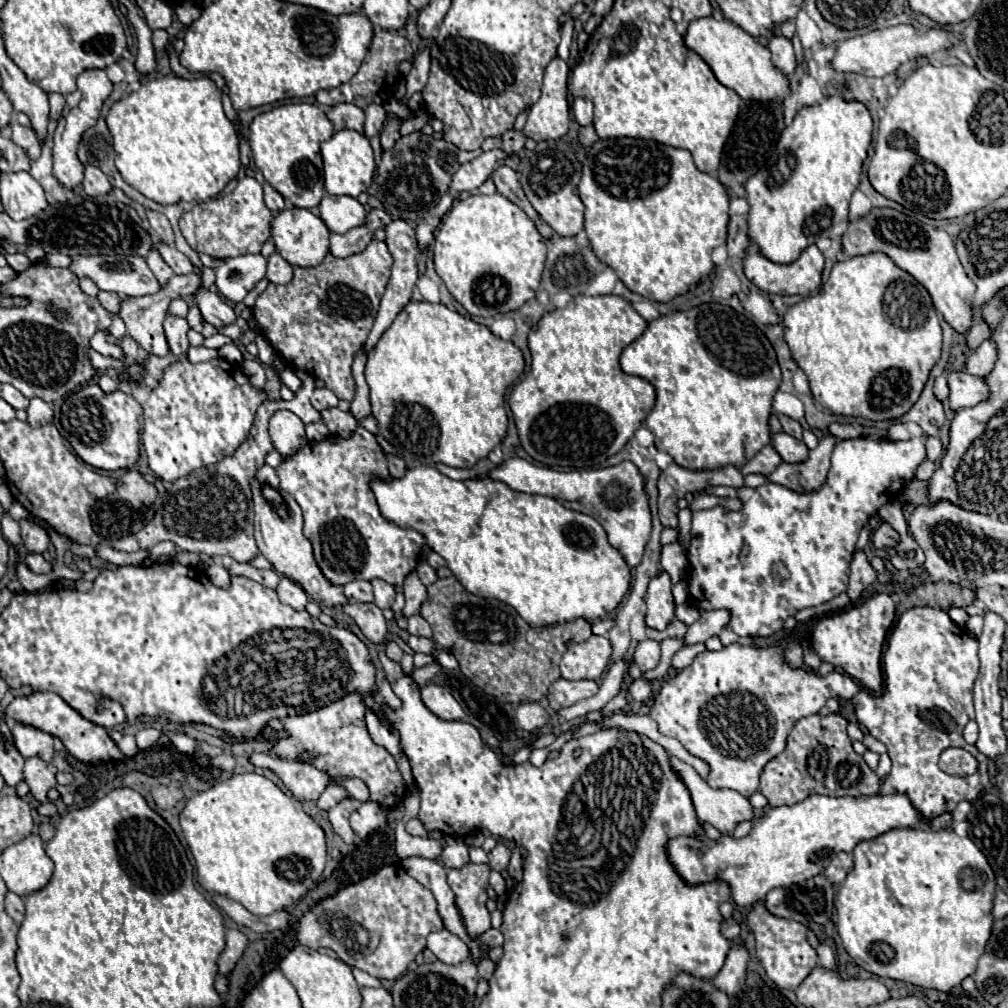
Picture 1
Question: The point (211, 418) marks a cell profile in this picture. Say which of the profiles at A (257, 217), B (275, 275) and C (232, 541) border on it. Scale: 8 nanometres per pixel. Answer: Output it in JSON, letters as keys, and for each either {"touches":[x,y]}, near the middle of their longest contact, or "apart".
{"A":"apart","B":"apart","C":{"touches":[229,454]}}

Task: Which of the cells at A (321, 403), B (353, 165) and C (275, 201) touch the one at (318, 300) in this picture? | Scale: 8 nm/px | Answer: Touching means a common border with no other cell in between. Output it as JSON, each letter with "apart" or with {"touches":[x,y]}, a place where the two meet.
{"A":{"touches":[332,391]},"B":"apart","C":"apart"}

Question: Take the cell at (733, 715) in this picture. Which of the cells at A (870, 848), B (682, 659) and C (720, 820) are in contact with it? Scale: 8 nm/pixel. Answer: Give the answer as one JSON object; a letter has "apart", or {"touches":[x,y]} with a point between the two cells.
{"A":"apart","B":{"touches":[692,661]},"C":{"touches":[725,787]}}

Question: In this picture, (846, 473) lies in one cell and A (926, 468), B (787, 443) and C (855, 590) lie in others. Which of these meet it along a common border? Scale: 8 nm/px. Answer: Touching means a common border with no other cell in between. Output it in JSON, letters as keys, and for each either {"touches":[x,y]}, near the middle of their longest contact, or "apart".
{"A":{"touches":[917,466]},"B":"apart","C":{"touches":[848,572]}}

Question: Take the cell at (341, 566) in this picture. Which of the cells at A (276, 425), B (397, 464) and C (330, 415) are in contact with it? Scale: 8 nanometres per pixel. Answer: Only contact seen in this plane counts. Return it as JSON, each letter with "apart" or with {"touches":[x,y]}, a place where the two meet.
{"A":{"touches":[296,451]},"B":{"touches":[387,466]},"C":{"touches":[345,437]}}

